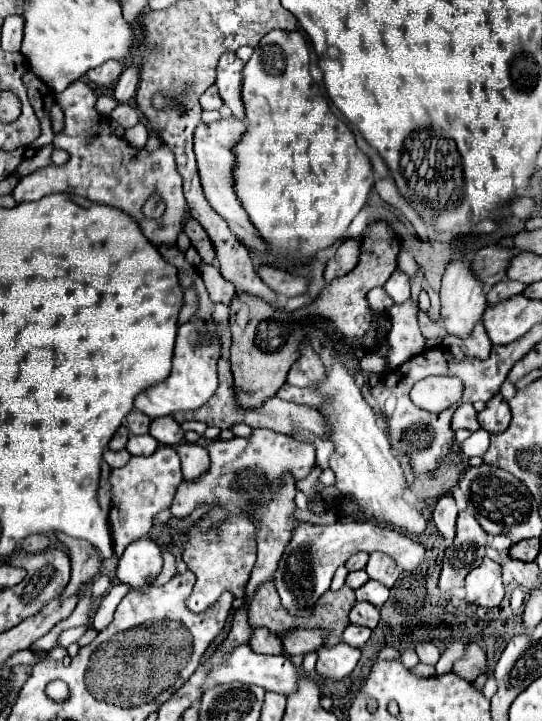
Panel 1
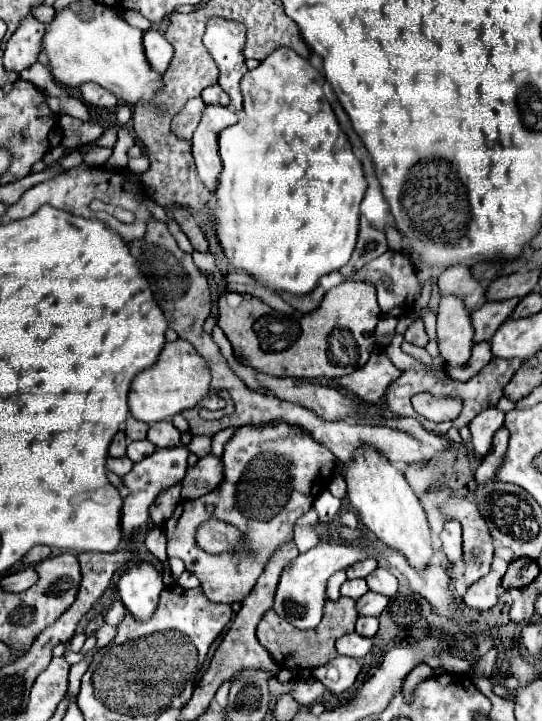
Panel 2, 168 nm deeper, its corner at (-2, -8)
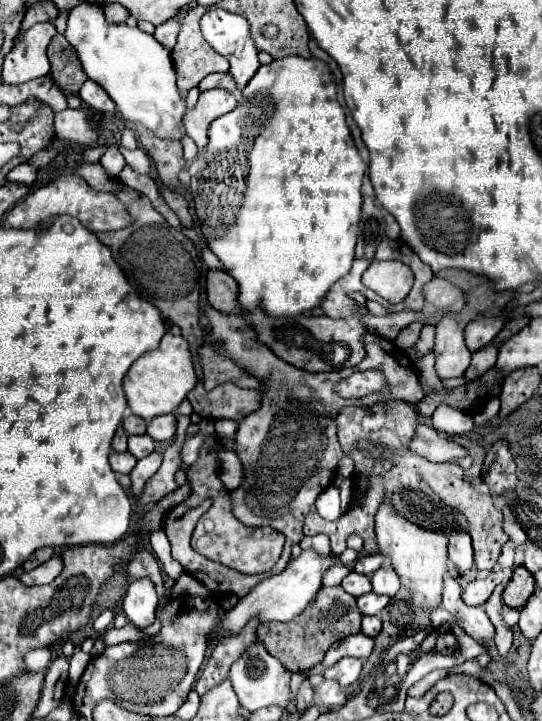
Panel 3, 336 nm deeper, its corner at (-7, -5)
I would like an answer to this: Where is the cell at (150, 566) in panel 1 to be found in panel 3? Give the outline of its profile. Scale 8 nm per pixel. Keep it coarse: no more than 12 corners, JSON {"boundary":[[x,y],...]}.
{"boundary":[[149,578],[129,584],[123,612],[137,628],[155,620],[159,596]]}

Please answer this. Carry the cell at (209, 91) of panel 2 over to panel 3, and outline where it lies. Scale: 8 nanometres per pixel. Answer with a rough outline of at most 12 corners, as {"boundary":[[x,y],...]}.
{"boundary":[[209,74],[199,84],[201,92],[223,88],[233,92],[237,86],[229,74]]}

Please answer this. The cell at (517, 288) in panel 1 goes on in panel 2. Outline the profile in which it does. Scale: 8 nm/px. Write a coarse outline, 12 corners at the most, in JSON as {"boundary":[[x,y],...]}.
{"boundary":[[518,297],[472,311],[474,343],[490,341],[512,315]]}

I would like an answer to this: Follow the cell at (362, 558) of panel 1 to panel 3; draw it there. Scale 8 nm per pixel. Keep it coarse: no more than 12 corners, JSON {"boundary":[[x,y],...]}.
{"boundary":[[365,554],[355,572],[371,576],[383,564],[383,554]]}

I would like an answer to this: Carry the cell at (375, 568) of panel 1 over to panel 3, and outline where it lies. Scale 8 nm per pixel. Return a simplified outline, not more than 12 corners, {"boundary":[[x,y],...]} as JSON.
{"boundary":[[389,564],[373,574],[373,592],[395,596],[399,576]]}

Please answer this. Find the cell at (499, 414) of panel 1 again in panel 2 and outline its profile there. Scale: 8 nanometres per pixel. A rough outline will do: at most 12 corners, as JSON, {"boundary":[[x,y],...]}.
{"boundary":[[500,427],[492,451],[474,473],[478,483],[496,479],[508,447],[508,431]]}

